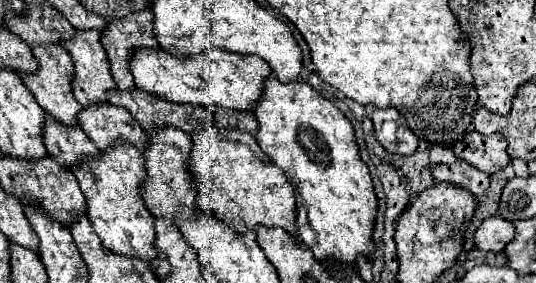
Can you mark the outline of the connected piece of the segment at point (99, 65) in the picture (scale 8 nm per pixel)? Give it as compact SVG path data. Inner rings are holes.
M87 30L87 34L75 32L75 38L71 42L63 42L63 48L75 62L73 94L81 106L107 102L105 94L109 90L117 90L111 76L107 52L103 50L99 40L101 34L97 30Z

